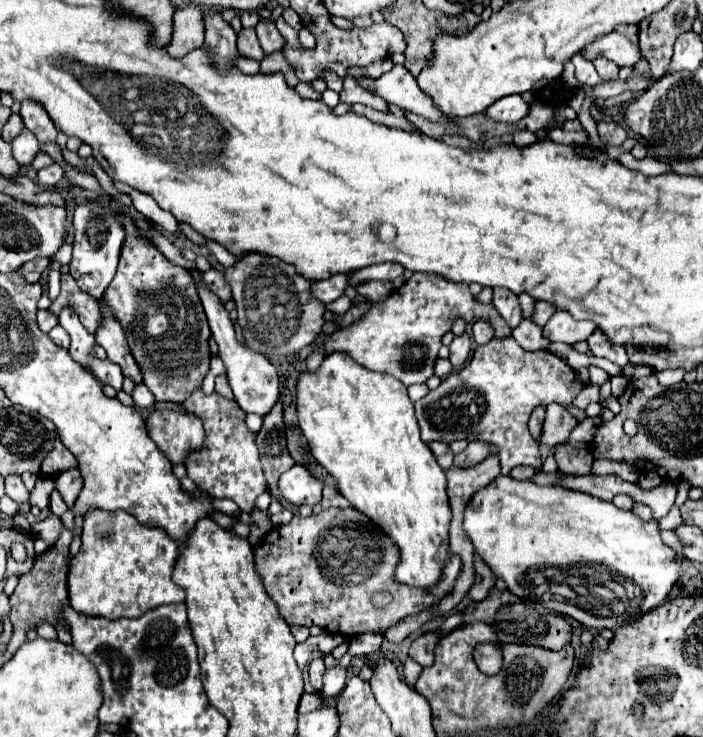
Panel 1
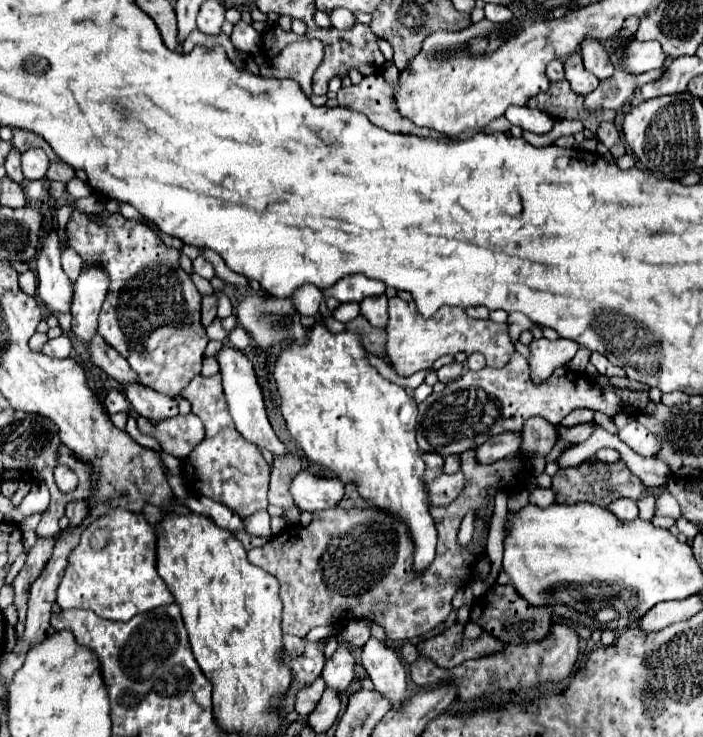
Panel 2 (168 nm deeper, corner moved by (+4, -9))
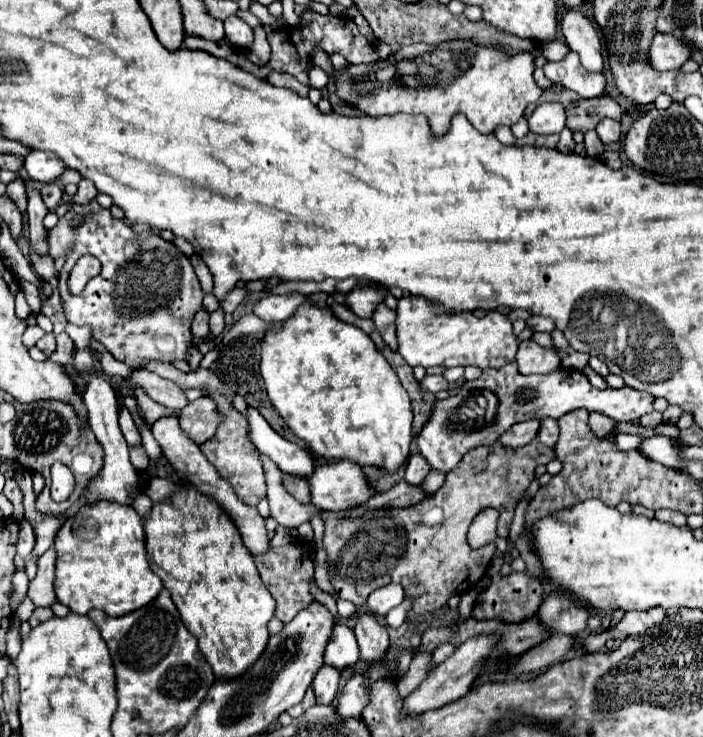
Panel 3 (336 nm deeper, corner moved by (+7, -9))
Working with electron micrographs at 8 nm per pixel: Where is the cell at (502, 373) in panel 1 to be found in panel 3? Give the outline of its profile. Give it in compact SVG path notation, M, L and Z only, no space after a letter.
M515 361L499 369L485 369L477 381L467 381L463 393L437 401L429 423L417 435L419 451L433 471L449 473L469 449L493 445L515 423L543 417L559 419L573 409L599 411L617 423L629 423L651 413L655 401L651 393L627 385L623 389L597 389L575 369L559 367L547 375L521 375Z

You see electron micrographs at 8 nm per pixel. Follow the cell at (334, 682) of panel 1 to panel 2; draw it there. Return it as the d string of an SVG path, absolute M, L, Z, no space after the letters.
M342 643L338 645L332 659L328 659L322 669L322 679L326 681L326 687L330 687L332 691L336 693L346 691L346 687L354 679L354 657L350 647Z

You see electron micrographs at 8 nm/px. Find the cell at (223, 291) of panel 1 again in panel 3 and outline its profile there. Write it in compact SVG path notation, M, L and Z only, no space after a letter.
M205 309L197 311L197 315L191 323L191 333L195 339L203 339L209 335L209 313Z

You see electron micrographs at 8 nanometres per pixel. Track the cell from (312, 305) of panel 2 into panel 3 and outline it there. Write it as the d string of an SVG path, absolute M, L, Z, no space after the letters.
M287 293L287 295L265 295L261 301L255 303L253 307L253 313L267 321L267 323L273 323L273 321L285 321L293 315L293 311L305 303L307 297L305 295L299 295L299 293Z

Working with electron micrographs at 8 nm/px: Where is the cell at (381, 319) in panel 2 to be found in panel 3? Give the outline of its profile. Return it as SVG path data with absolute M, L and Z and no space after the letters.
M379 305L375 315L373 315L373 323L377 327L377 331L381 333L383 341L387 343L387 347L391 347L393 351L397 351L397 333L395 333L395 311L391 311L387 305Z

